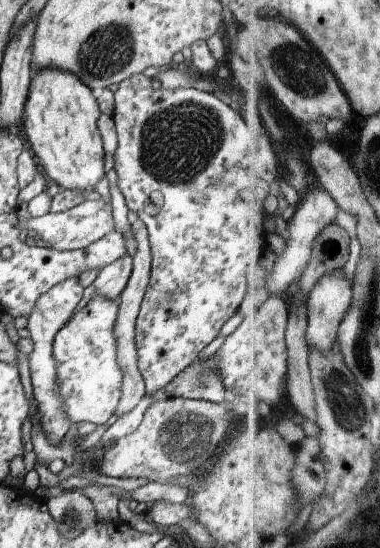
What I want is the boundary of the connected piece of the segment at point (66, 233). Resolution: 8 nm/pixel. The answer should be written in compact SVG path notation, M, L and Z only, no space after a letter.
M97 196L71 209L56 213L49 212L43 215L43 218L29 219L29 228L33 228L45 242L49 242L51 247L60 251L87 248L101 237L113 232L114 226L112 204Z

